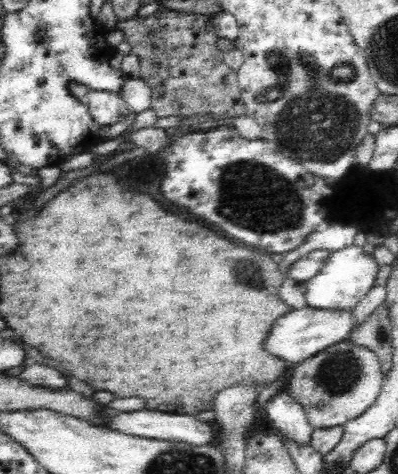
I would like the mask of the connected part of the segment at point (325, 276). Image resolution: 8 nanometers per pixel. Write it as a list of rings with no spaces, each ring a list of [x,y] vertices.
[[[351,245],[341,251],[330,253],[327,263],[315,277],[304,283],[306,305],[315,309],[351,310],[375,285],[380,265],[373,255],[367,254],[363,246]]]

